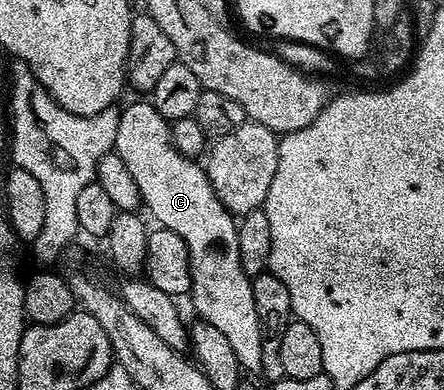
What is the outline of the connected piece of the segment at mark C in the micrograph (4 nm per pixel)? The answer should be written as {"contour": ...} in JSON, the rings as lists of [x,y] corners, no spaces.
{"contour":[[[149,101],[131,103],[119,111],[113,151],[121,157],[121,161],[125,161],[125,169],[133,173],[142,206],[151,210],[156,224],[177,233],[177,237],[185,241],[191,270],[189,300],[191,299],[196,313],[199,314],[196,316],[202,322],[214,325],[228,339],[229,346],[233,348],[233,353],[237,353],[237,361],[244,372],[262,372],[261,349],[265,336],[253,301],[252,276],[247,275],[245,269],[241,269],[241,253],[237,250],[237,219],[225,209],[225,205],[221,205],[217,193],[213,193],[213,185],[207,180],[206,170],[196,160],[185,157],[176,149],[171,140],[171,123],[163,119]]]}

